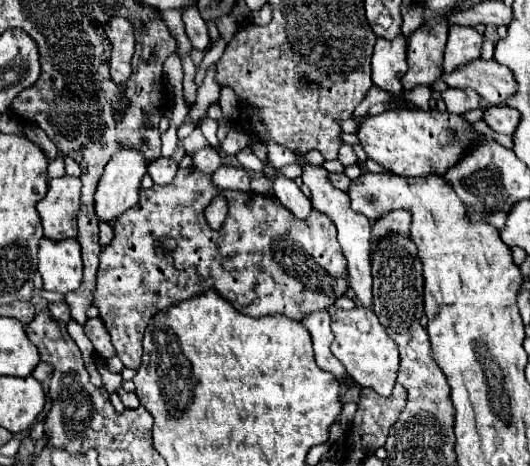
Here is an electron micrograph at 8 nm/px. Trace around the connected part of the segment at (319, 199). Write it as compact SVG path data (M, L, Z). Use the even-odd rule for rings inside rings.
M297 153L297 165L303 169L301 179L303 183L311 189L311 203L317 211L327 213L335 227L337 227L337 239L339 245L343 247L343 255L347 257L347 267L349 267L349 287L357 297L357 303L363 307L371 307L371 259L369 259L369 249L371 249L371 219L367 219L365 215L359 215L355 211L351 211L351 203L347 199L345 191L339 191L333 183L331 183L331 173L321 167L321 165L313 165L311 161L307 161L303 155Z

